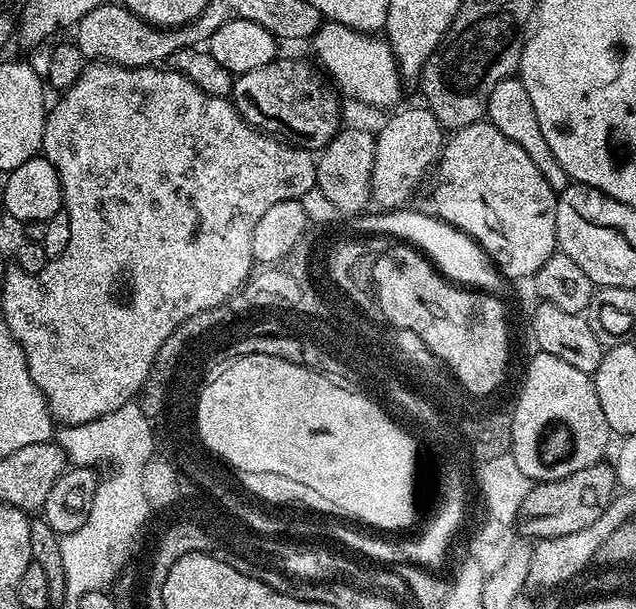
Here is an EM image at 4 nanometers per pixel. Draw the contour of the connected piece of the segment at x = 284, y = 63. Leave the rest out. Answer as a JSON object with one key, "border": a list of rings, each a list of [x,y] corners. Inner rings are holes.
{"border":[[[276,57],[269,65],[261,65],[261,69],[249,69],[249,73],[235,76],[229,98],[250,127],[282,137],[304,151],[318,153],[341,129],[340,100],[335,100],[336,92],[323,84],[324,76],[318,73],[303,59]]]}

